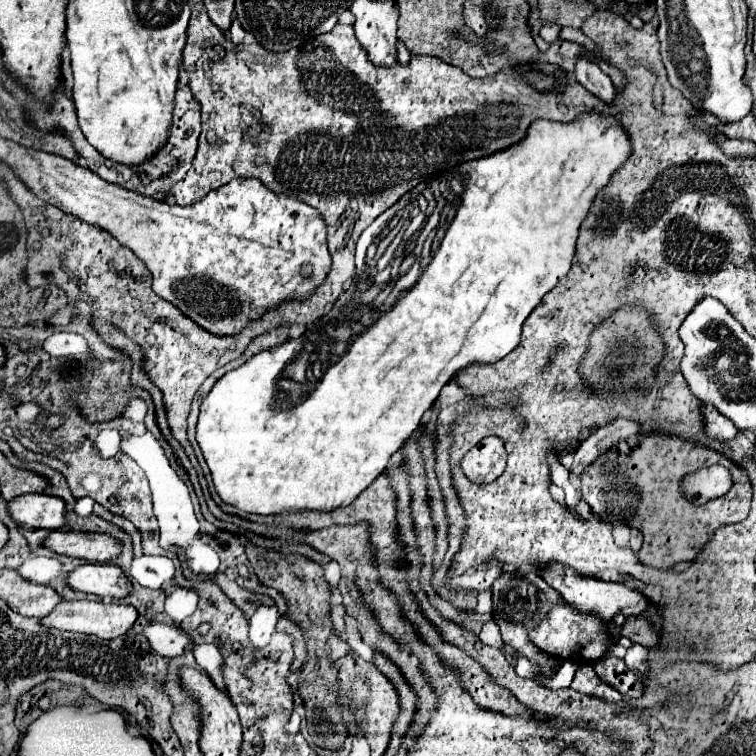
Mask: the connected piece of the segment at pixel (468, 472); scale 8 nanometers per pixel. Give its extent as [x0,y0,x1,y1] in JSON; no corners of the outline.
[460,436,506,483]

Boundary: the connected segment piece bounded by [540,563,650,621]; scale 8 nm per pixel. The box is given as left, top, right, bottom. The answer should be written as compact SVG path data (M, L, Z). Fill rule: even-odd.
M546 563L544 567L540 567L540 577L550 583L550 587L554 587L566 603L570 603L572 607L576 607L578 611L586 611L586 613L596 613L600 619L610 621L616 613L622 615L642 615L648 607L650 601L642 595L642 591L638 591L632 585L616 585L616 583L606 583L602 579L584 575L568 565L562 563Z

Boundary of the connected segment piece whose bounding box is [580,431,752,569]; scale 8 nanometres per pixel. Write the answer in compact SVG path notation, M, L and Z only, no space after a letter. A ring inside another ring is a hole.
M640 431L638 443L628 455L608 449L584 467L580 475L580 493L582 501L602 521L636 527L644 535L638 561L642 565L660 569L672 567L680 561L694 561L720 525L746 519L751 506L752 486L746 471L718 451L698 445L696 441L660 435L654 431ZM716 463L724 465L732 475L730 493L708 501L702 507L688 503L680 491L682 477L690 471L694 473Z

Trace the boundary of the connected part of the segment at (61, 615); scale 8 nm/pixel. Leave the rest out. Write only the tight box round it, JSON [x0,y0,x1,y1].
[40,601,138,639]

